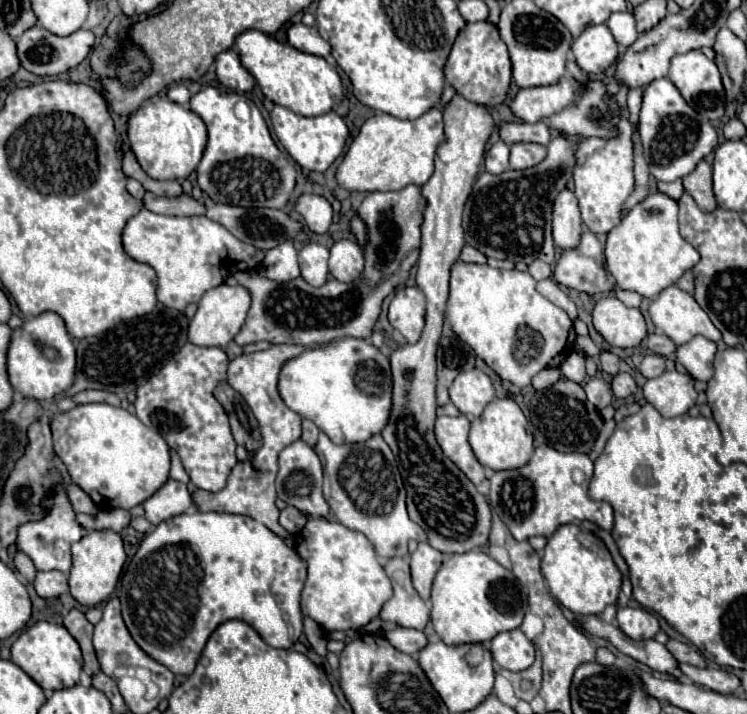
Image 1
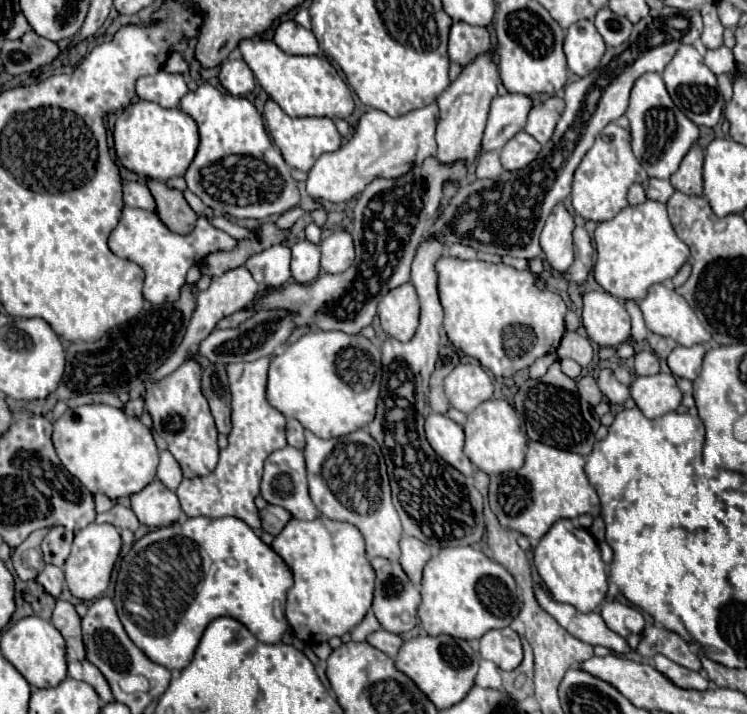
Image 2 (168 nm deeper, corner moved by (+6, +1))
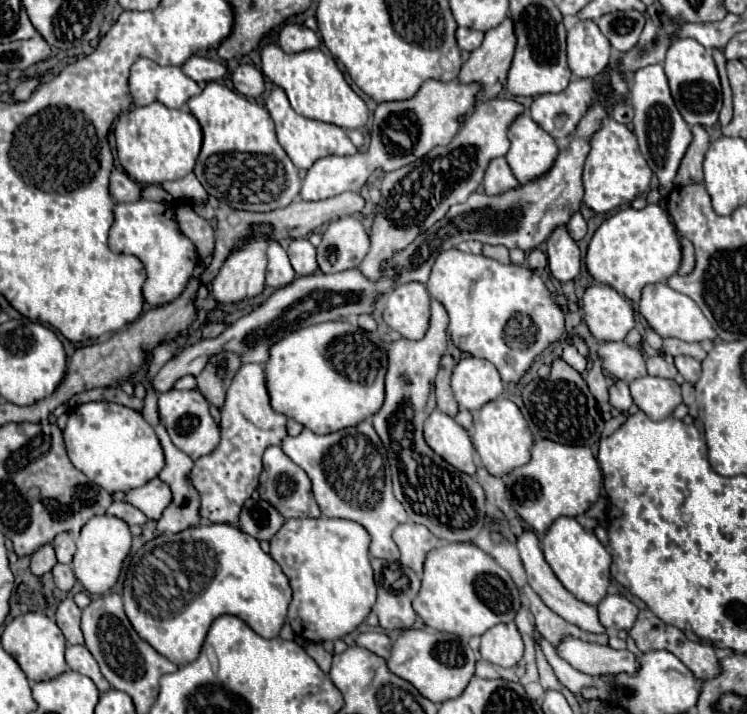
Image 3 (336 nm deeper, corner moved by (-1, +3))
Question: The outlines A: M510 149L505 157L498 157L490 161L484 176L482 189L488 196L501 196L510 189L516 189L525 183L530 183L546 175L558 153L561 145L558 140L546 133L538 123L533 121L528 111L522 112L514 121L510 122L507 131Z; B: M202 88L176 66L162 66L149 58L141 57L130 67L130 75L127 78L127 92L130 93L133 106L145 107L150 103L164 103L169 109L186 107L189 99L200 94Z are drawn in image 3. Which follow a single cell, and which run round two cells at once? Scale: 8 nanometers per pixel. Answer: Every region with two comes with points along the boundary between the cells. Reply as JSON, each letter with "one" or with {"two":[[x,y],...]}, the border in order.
{"A":{"two":[[505,157],[511,173],[521,183]]},"B":"one"}

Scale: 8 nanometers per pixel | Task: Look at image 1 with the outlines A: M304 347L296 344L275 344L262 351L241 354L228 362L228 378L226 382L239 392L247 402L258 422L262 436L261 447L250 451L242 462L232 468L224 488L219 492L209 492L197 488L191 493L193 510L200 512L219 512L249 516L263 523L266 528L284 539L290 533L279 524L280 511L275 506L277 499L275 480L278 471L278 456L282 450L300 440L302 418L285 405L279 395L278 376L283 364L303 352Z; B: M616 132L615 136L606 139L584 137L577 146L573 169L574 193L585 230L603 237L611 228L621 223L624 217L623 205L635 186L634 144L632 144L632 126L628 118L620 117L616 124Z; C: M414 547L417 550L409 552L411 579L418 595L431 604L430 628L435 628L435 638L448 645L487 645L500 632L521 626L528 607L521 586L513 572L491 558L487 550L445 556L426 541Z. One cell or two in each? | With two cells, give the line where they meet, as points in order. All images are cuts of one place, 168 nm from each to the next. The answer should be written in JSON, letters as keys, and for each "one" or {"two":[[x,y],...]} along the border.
{"A":"one","B":"one","C":{"two":[[445,556],[432,579],[429,600]]}}

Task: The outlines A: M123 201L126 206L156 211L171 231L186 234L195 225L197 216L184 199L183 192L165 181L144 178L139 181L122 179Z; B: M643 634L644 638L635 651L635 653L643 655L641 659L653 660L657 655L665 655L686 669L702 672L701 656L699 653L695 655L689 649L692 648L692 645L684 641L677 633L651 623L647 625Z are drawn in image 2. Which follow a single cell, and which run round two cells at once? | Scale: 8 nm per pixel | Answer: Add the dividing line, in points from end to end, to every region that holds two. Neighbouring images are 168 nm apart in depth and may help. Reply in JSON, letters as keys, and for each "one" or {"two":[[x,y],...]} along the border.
{"A":{"two":[[143,179],[154,200],[156,210]]},"B":"one"}

